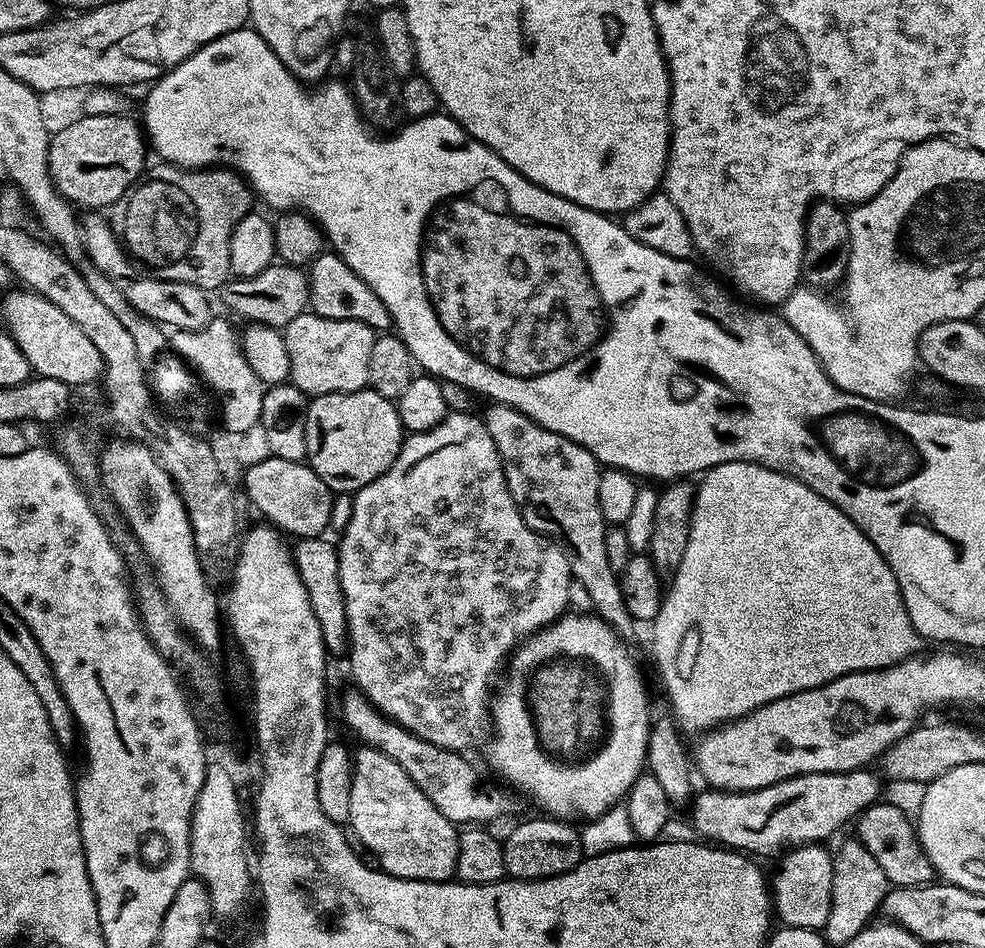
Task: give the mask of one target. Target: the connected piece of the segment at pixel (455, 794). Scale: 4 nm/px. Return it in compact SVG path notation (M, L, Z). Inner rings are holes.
M359 690L351 691L340 700L341 722L360 739L361 745L377 748L382 754L394 758L394 762L410 774L410 782L414 782L414 786L418 786L418 790L422 790L422 794L426 794L426 798L442 810L450 823L457 826L488 826L491 820L500 820L515 810L517 797L480 784L475 766L464 760L468 758L450 748L439 748L418 738L388 716L383 716Z

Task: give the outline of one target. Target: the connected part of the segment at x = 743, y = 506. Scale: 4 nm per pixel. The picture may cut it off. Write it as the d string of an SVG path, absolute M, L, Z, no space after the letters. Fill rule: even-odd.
M726 462L703 473L696 490L696 505L692 511L690 542L686 542L686 555L678 574L670 581L669 590L660 601L660 609L655 620L651 621L652 656L656 659L656 668L660 671L660 680L664 683L664 692L672 703L674 719L685 733L703 733L717 726L749 716L755 708L766 706L778 698L786 698L795 692L820 688L832 680L842 678L851 672L875 672L878 668L889 668L901 664L908 657L921 651L922 638L906 614L902 594L890 566L878 554L876 547L826 498L822 498L810 486L801 480L795 480L781 472L764 468L760 464L746 462Z

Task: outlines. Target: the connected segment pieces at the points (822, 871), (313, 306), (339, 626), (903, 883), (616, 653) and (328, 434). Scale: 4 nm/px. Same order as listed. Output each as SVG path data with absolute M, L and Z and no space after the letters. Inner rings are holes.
M823 843L802 844L793 848L779 861L780 869L770 880L770 895L775 915L781 916L790 928L823 929L830 914L830 894L832 893L831 851L824 849ZM785 859L785 860L784 860ZM784 860L784 861L783 861Z
M325 250L307 265L308 273L308 308L314 314L331 320L353 320L362 322L374 330L388 330L393 327L390 310L386 310L386 302L346 266L342 257L331 250Z
M323 535L306 536L297 539L294 544L294 561L298 574L306 586L306 594L310 598L310 606L314 610L314 618L318 618L318 626L322 630L322 642L329 653L343 657L348 651L348 623L346 608L340 581L340 553L337 545L324 540Z
M877 802L860 813L854 821L855 839L870 850L870 855L878 861L878 866L886 874L889 885L897 888L909 888L915 884L930 884L937 879L938 873L930 858L920 845L920 835L916 833L913 817L907 816L896 804Z
M565 614L554 623L548 624L539 632L521 640L516 645L506 664L508 677L499 681L494 695L490 701L490 724L496 727L496 737L488 744L488 764L494 771L500 772L500 776L509 784L509 789L515 790L521 797L529 796L538 807L541 813L547 814L551 819L563 822L587 822L606 814L606 810L617 807L627 797L634 782L645 771L648 754L648 730L650 727L650 711L648 712L648 688L644 685L644 676L632 657L632 652L627 648L625 641L613 630L605 620L601 620L595 614Z
M369 387L357 392L331 392L311 397L304 409L304 421L306 463L318 474L318 478L322 478L322 482L326 482L326 486L334 494L355 494L370 482L374 482L374 478L386 474L394 458L398 458L398 450L404 445L406 435L395 403L382 398L382 394Z

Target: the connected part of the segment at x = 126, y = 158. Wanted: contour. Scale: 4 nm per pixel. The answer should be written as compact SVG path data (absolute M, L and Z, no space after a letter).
M84 114L80 117L80 120L71 123L66 130L59 130L57 133L51 135L49 142L49 173L52 175L53 186L56 187L57 191L63 196L68 203L75 206L77 209L81 208L92 208L88 210L108 210L111 209L112 205L115 204L118 198L122 198L122 194L125 192L130 185L136 183L146 171L146 163L144 164L144 148L146 152L146 137L142 131L141 125L136 124L131 120L131 115L128 114L117 114L115 116L89 116Z

